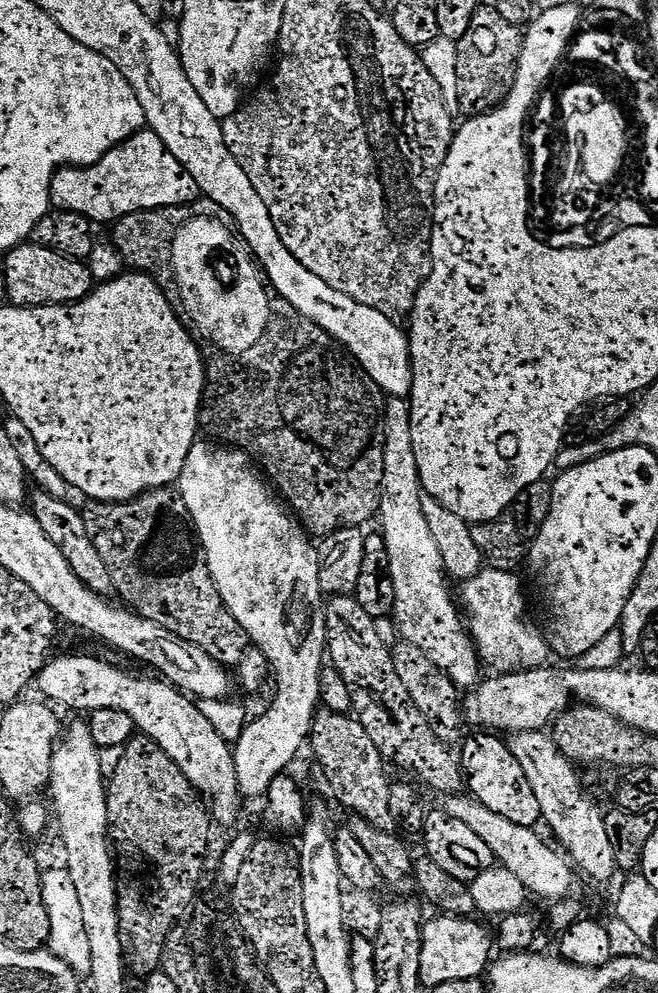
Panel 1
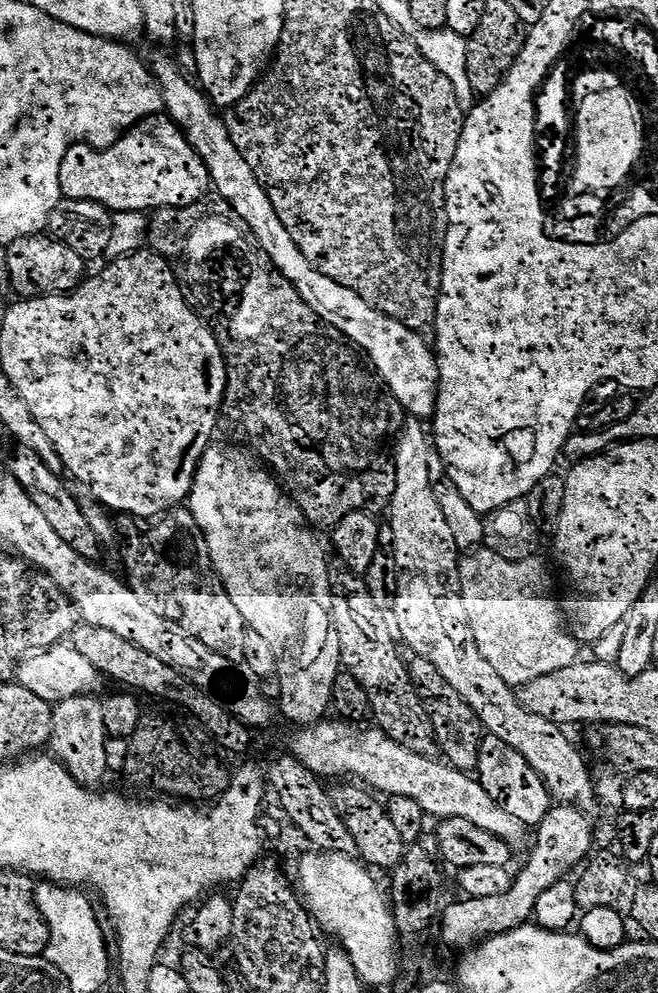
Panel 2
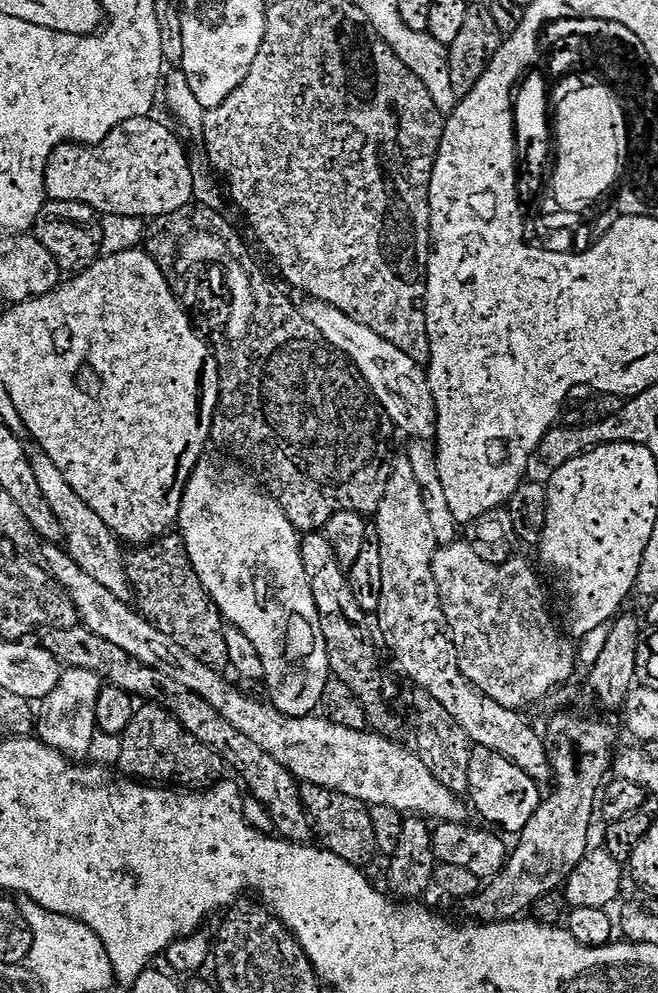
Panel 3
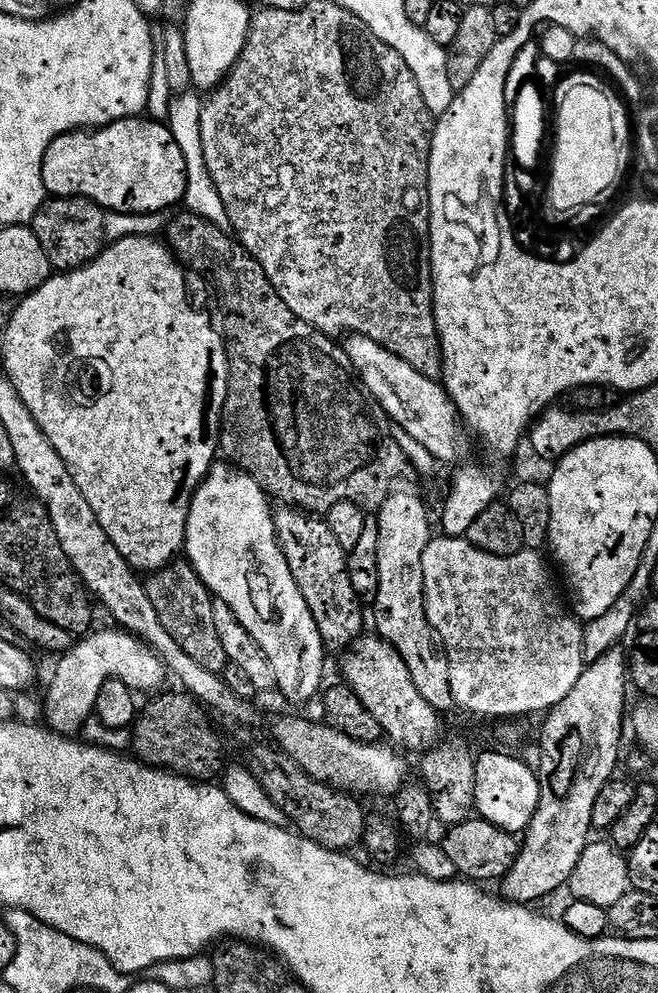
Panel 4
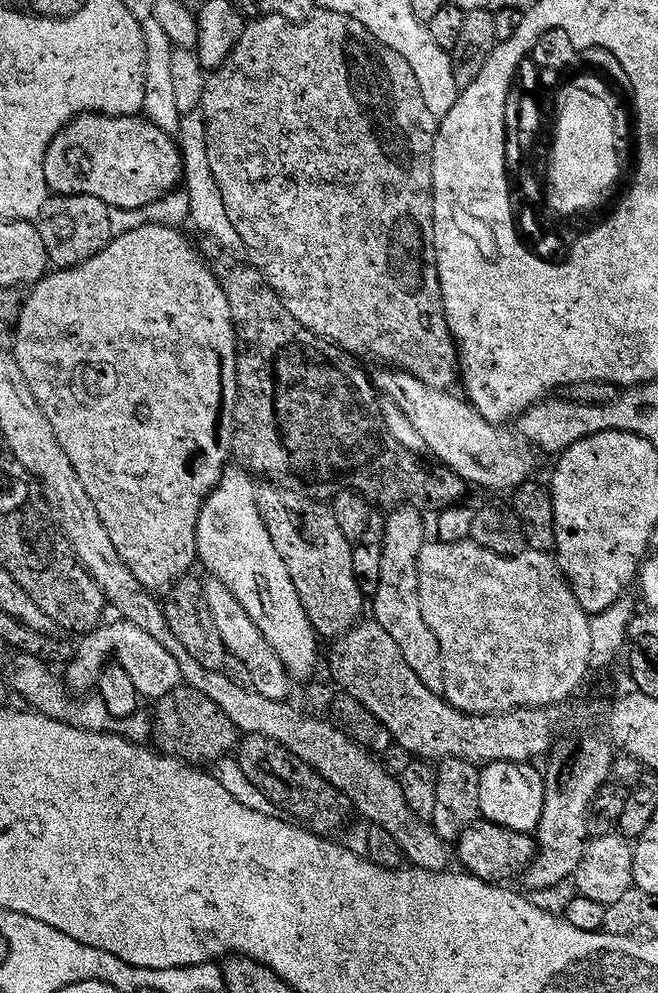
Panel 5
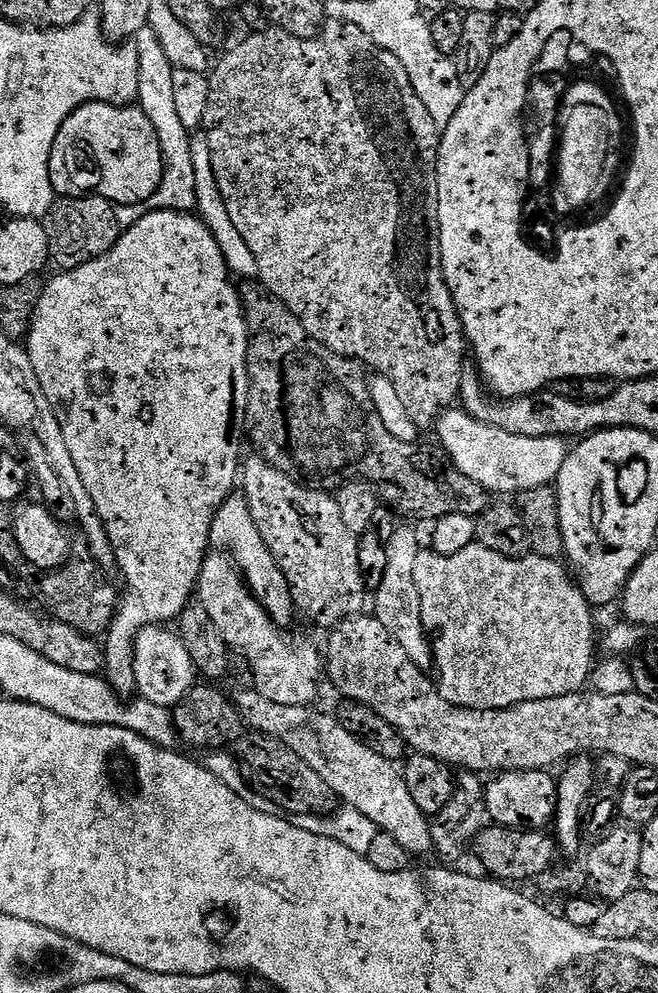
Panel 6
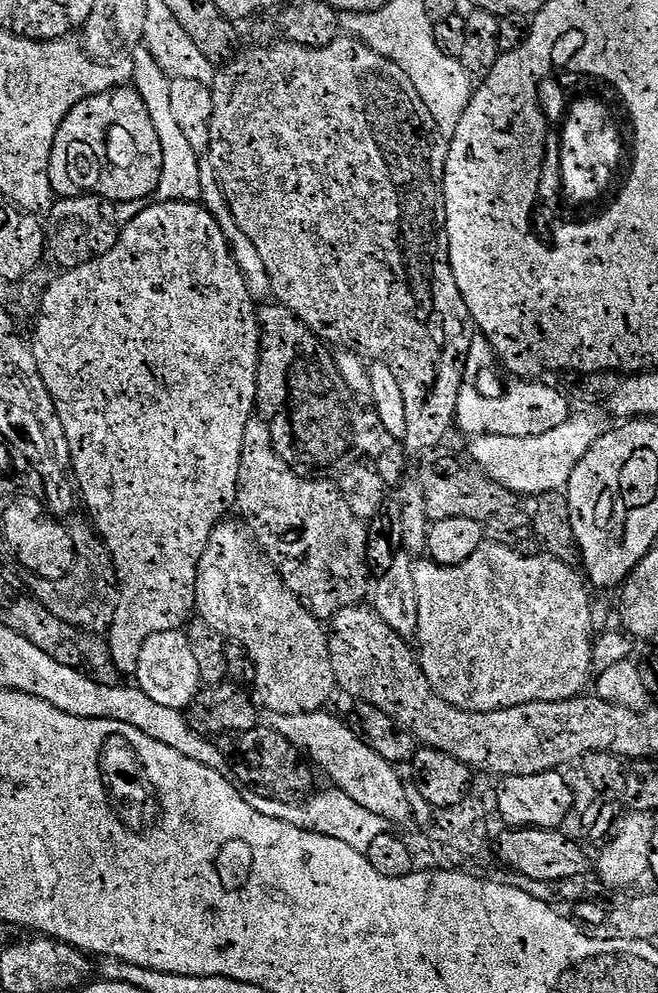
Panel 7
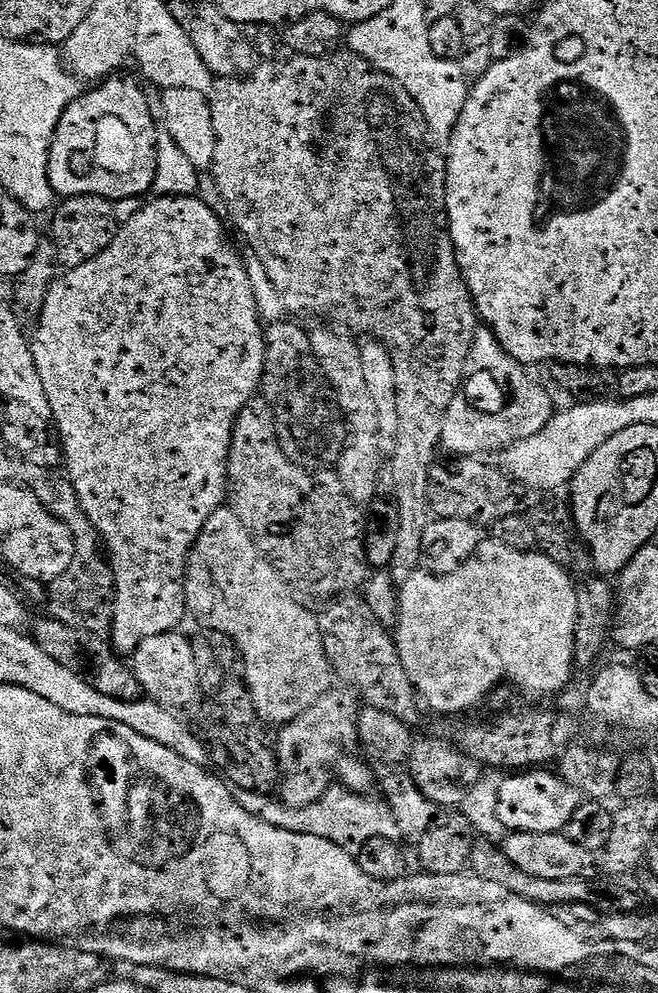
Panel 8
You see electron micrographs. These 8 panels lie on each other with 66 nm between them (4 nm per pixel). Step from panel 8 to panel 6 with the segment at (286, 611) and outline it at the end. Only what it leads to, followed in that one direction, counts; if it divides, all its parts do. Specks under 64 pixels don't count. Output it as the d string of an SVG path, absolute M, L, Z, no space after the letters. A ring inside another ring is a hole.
M208 554L196 579L198 603L218 626L218 634L233 653L241 652L252 671L255 691L261 692L278 706L308 706L313 703L322 680L322 656L304 640L280 633L281 625L255 600L235 563L224 554Z

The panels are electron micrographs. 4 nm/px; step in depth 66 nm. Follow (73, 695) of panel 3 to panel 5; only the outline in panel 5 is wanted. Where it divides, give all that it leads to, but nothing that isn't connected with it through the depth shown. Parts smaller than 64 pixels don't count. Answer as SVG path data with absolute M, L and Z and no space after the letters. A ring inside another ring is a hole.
M117 619L116 624L101 623L96 631L87 633L75 649L72 659L67 665L67 674L64 674L69 687L80 694L93 691L99 683L104 667L111 660L121 664L134 686L145 701L157 702L164 696L172 693L183 683L178 662L171 656L166 646L162 646L146 630L138 630L134 622Z

